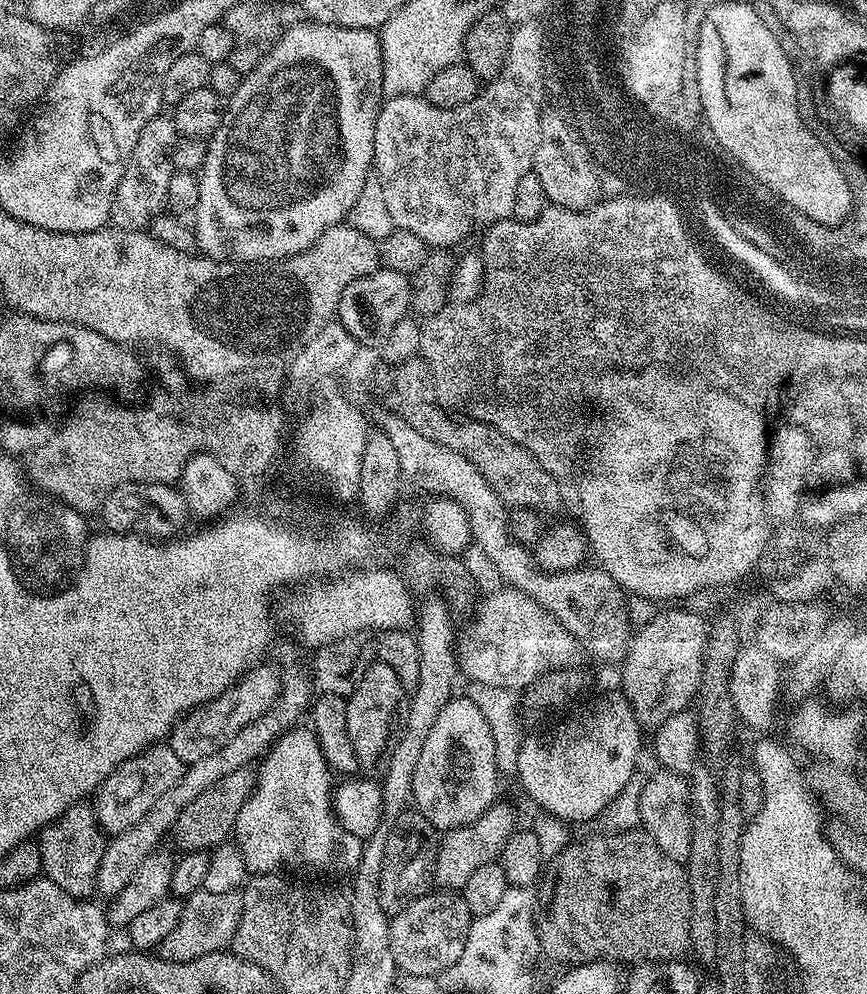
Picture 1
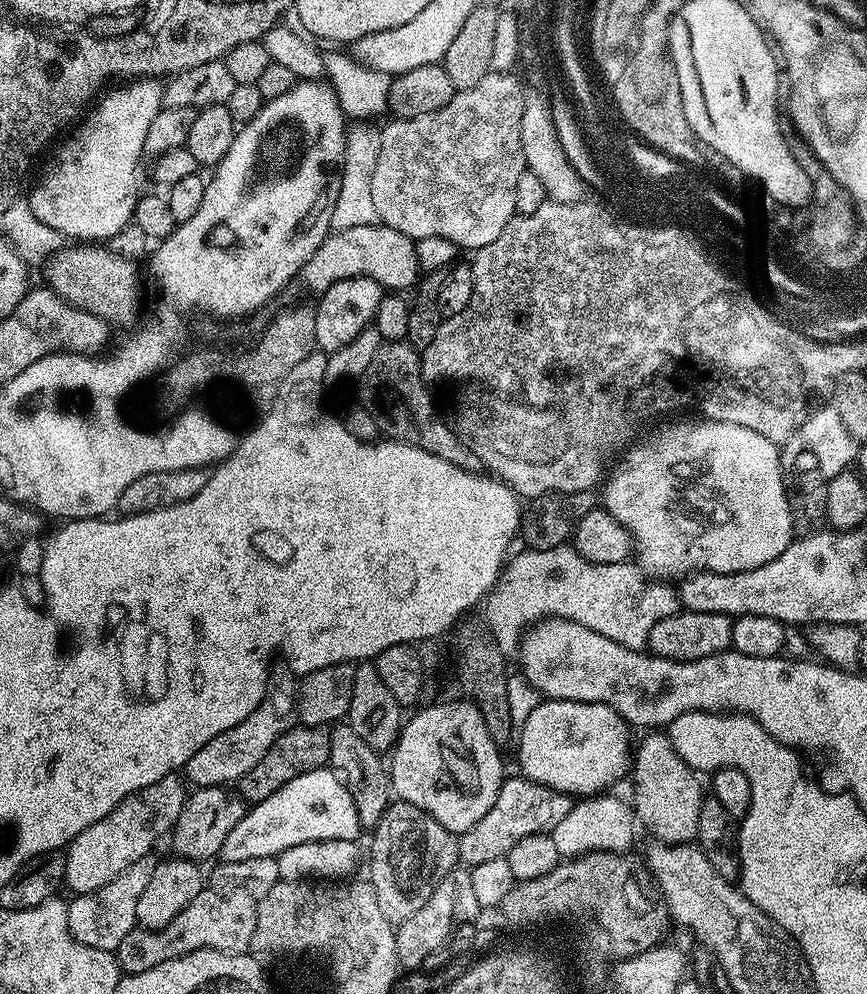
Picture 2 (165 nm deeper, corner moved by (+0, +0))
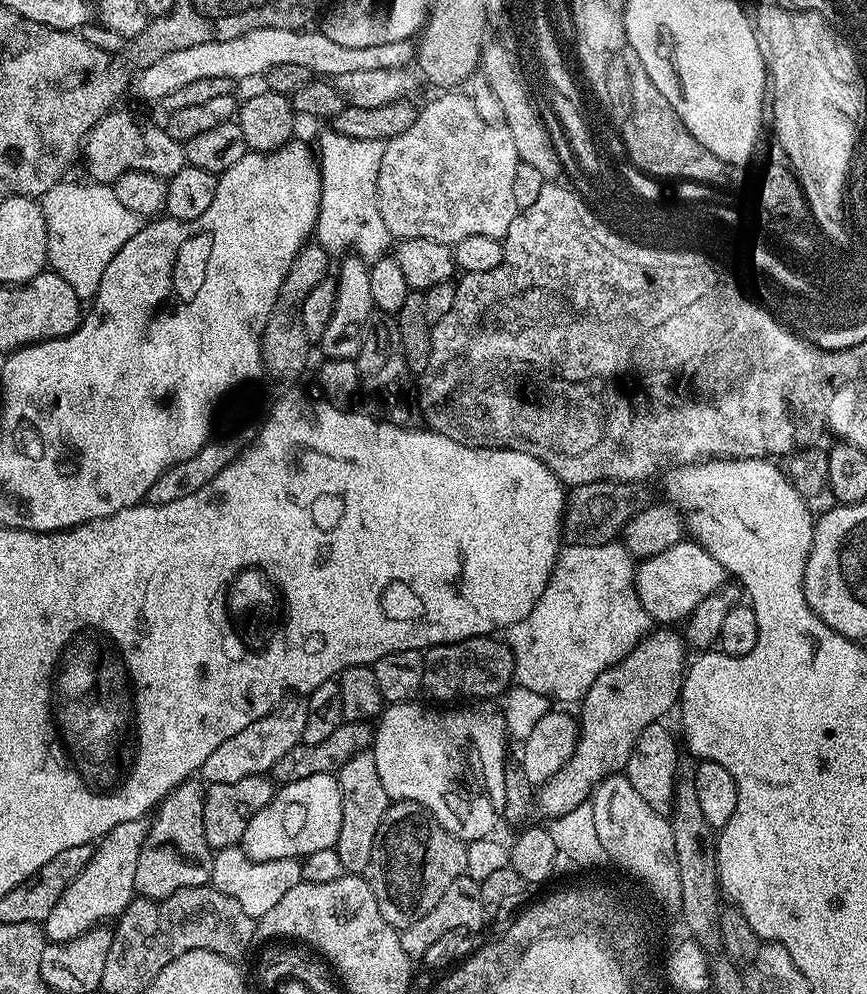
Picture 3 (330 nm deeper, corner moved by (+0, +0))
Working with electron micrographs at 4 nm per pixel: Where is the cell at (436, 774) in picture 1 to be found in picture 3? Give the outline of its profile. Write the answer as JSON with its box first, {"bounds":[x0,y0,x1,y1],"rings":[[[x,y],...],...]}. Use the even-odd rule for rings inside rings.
{"bounds":[371,702,510,842],"rings":[[[409,702],[407,704],[388,704],[384,711],[378,717],[378,723],[374,728],[374,739],[372,741],[371,751],[374,754],[374,762],[378,762],[378,778],[382,778],[382,786],[386,786],[386,794],[389,801],[409,800],[415,804],[420,804],[428,809],[428,813],[439,822],[451,836],[457,836],[459,840],[465,842],[469,840],[483,840],[491,837],[496,828],[496,823],[501,823],[504,815],[504,799],[506,790],[504,789],[504,765],[510,745],[510,737],[506,730],[504,716],[500,713],[499,707],[489,705],[484,702],[469,703],[469,708],[460,708],[464,706],[432,706],[436,708],[423,708],[420,702]]]}

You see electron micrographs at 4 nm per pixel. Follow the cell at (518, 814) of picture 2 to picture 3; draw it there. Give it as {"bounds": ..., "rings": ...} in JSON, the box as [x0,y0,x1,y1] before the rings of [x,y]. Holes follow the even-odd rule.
{"bounds":[534,626,686,818],"rings":[[[660,626],[649,631],[634,650],[626,654],[626,658],[594,678],[594,686],[590,686],[578,704],[580,737],[570,762],[545,784],[539,785],[535,793],[534,804],[542,815],[555,818],[589,803],[593,790],[607,776],[627,769],[632,747],[638,742],[642,730],[663,721],[664,715],[677,707],[680,689],[684,687],[686,640],[676,630],[672,626]]]}

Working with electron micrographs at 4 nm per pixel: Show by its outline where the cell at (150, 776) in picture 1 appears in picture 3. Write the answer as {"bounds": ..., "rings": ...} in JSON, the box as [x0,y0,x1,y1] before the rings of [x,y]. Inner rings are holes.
{"bounds":[43,819,149,944],"rings":[[[147,819],[122,822],[122,826],[114,826],[114,830],[100,837],[82,874],[66,886],[62,898],[58,898],[54,910],[50,910],[50,918],[43,922],[44,935],[49,941],[64,944],[86,934],[91,928],[115,921],[123,914],[128,903],[137,895],[134,873],[138,871],[138,854],[142,854],[149,827]]]}

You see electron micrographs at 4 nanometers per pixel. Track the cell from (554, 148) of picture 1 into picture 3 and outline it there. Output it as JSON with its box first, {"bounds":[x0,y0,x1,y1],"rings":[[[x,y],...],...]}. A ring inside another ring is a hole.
{"bounds":[480,43,562,181],"rings":[[[489,43],[480,57],[480,68],[486,82],[490,82],[490,90],[494,90],[494,98],[498,98],[498,106],[502,106],[502,124],[507,128],[510,138],[514,138],[514,150],[518,150],[520,162],[534,166],[544,176],[545,181],[555,181],[562,172],[560,158],[551,142],[549,125],[544,124],[539,110],[532,105],[532,96],[524,85],[524,76],[516,65],[515,56],[506,45]]]}

